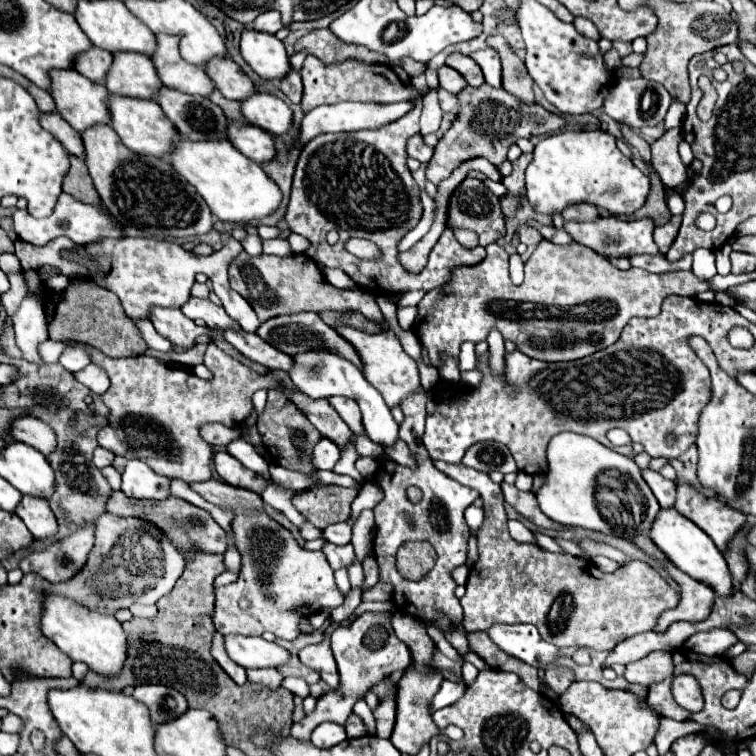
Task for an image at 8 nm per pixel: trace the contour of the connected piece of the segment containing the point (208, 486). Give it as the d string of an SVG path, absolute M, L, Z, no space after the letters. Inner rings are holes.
M220 480L194 484L192 490L214 506L234 514L230 526L234 546L242 556L242 568L234 584L216 588L214 626L222 636L262 636L264 632L274 632L276 638L294 640L300 634L302 618L324 608L336 608L344 602L324 552L302 548L290 530L266 514L260 494L232 488Z

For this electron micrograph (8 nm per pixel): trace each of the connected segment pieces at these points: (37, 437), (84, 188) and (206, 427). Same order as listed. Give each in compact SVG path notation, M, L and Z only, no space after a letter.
M28 416L14 424L14 438L36 448L44 456L50 456L52 452L56 452L56 444L58 444L56 434L48 424L40 422L38 418L28 418Z
M70 156L70 172L64 178L64 192L72 194L76 200L86 202L86 204L94 204L94 206L102 206L102 200L92 184L92 178L88 174L88 168L84 164L84 158L76 158Z
M208 423L202 424L200 436L212 446L226 446L230 440L240 436L240 430L238 428L226 428L220 423Z

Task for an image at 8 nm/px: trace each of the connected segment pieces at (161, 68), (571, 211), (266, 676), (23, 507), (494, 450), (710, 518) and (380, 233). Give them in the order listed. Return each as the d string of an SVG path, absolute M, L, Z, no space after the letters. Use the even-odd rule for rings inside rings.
M156 36L156 38L158 48L152 62L156 66L160 80L168 88L174 88L178 92L208 98L216 86L204 72L204 68L196 68L180 56L176 36Z
M580 204L580 206L572 206L564 210L564 222L590 222L590 220L598 220L600 212L598 208L592 208L592 204Z
M264 668L264 670L248 670L248 680L254 684L268 686L270 690L280 688L282 684L282 674L276 668Z
M24 496L20 506L16 508L16 514L24 520L24 524L28 526L28 530L32 532L32 536L36 540L54 538L58 532L56 516L46 500L40 500L34 496Z
M480 442L470 446L462 458L462 464L486 474L492 470L498 470L502 474L518 472L512 454L502 444L492 444L492 442Z
M678 484L674 508L702 528L720 552L726 552L732 538L746 524L746 516L742 512L724 508L724 504L720 504L716 498L704 498L686 484Z
M422 102L412 104L412 112L376 130L318 134L312 138L300 152L286 212L290 232L302 234L312 242L306 252L308 256L316 256L328 268L342 268L364 290L384 290L376 292L380 296L406 294L412 290L428 292L446 284L446 270L452 266L476 264L486 256L482 246L464 248L448 228L432 248L428 264L422 272L412 274L402 268L398 260L398 242L422 218L420 188L406 166L408 140L414 134L420 134ZM330 230L336 230L340 236L336 244L328 244L326 236ZM354 236L376 242L384 254L382 260L360 260L352 256L344 244Z

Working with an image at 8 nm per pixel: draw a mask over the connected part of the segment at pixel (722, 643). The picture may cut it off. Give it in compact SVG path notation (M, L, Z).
M710 630L690 636L684 642L684 648L706 654L706 656L722 656L726 648L730 648L734 642L738 642L736 636L728 636L728 630Z

